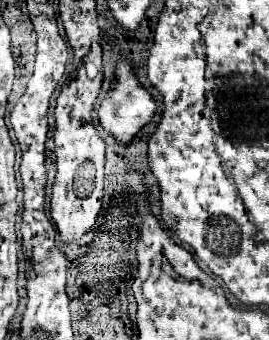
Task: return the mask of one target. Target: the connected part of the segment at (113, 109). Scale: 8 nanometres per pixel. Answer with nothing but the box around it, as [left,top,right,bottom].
[97,60,157,144]

